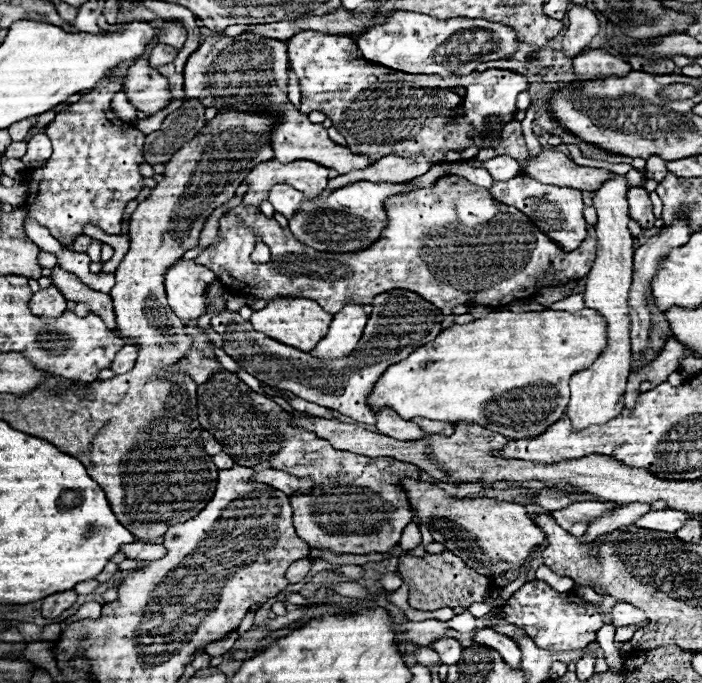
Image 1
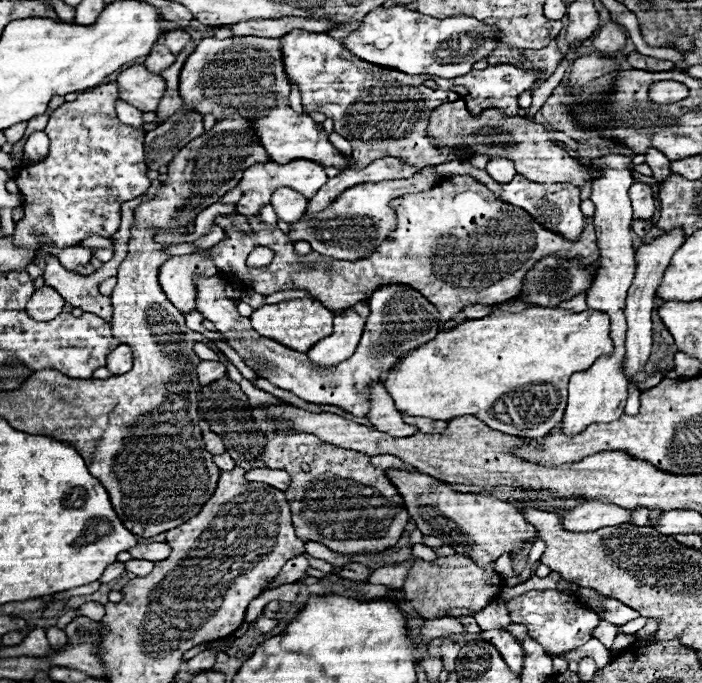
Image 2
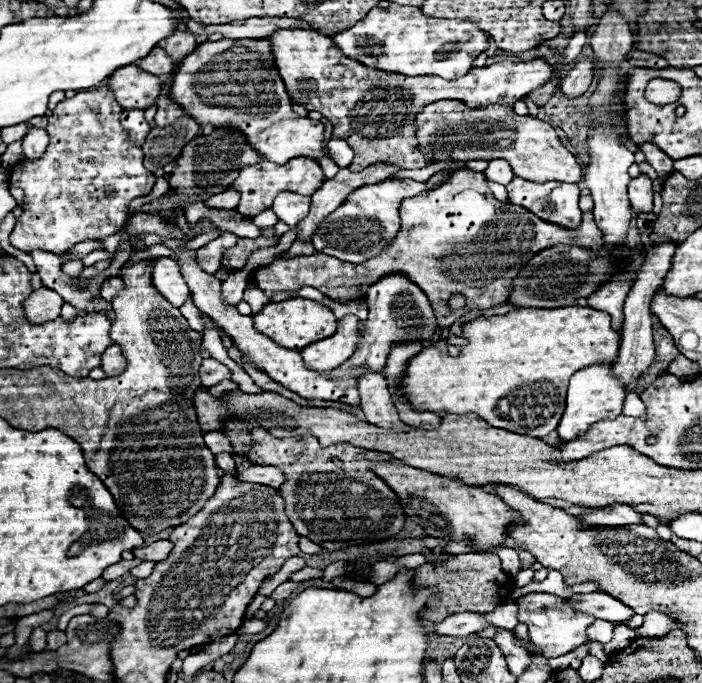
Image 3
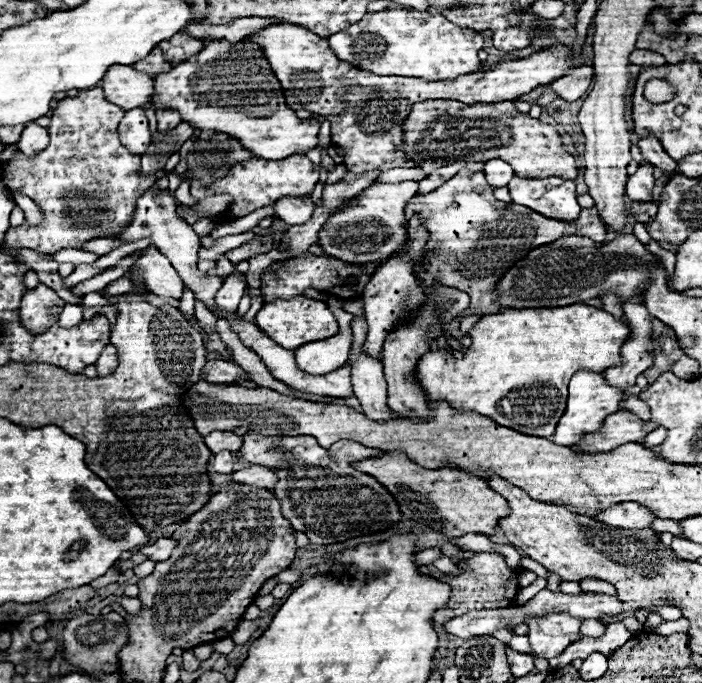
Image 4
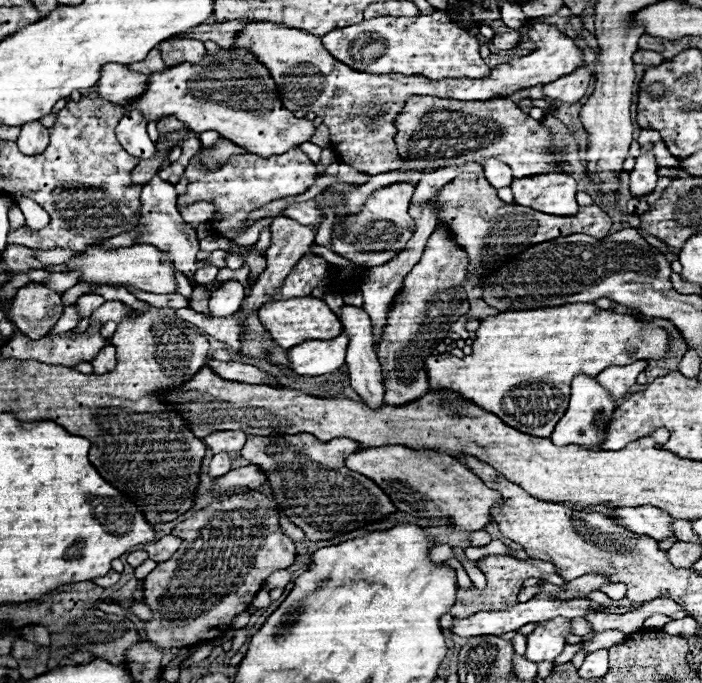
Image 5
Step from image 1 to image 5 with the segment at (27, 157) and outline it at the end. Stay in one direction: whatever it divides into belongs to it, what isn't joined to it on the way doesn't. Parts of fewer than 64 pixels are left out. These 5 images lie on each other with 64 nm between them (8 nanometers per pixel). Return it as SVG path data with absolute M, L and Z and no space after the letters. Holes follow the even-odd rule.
M30 122L22 126L20 138L16 140L18 148L26 156L34 156L46 150L48 146L48 128L44 128L40 122Z

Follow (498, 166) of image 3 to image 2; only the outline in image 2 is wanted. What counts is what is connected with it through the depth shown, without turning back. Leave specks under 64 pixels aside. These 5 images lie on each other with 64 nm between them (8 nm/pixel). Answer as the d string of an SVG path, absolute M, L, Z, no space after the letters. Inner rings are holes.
M494 158L488 162L486 166L486 172L500 184L506 184L510 182L514 176L516 176L516 170L514 170L514 162L512 160L506 160L506 158Z

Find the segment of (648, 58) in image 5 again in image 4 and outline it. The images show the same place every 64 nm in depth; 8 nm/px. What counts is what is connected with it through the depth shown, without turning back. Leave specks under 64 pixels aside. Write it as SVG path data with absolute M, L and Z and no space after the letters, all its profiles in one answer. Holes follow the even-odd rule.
M634 50L630 54L630 62L640 64L640 66L662 66L662 64L666 64L666 60L660 54L650 52L650 50Z

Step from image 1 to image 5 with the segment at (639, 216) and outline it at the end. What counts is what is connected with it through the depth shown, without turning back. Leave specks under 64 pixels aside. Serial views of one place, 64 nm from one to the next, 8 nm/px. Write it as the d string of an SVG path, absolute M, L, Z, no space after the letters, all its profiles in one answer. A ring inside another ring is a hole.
M644 152L636 158L636 166L630 172L630 192L632 196L650 194L658 180L658 164L652 152Z

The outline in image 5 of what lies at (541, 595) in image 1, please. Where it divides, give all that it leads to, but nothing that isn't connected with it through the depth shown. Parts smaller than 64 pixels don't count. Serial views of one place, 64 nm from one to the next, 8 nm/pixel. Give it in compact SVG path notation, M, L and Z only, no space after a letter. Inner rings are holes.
M556 616L546 620L530 634L524 656L532 662L554 662L556 656L560 656L568 634L572 634L568 618Z

